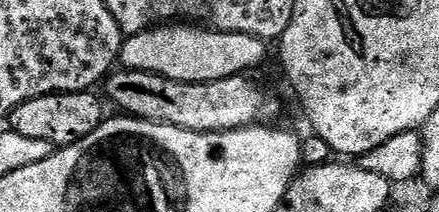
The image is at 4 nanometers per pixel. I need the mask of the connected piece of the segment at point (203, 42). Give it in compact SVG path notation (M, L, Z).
M171 22L166 26L148 28L135 36L124 39L121 53L123 68L132 68L138 72L152 72L170 80L180 80L190 84L209 84L212 80L220 80L226 76L237 76L250 73L250 68L255 68L267 56L268 45L262 40L249 34L236 32L217 32L206 26L192 26L187 22Z

